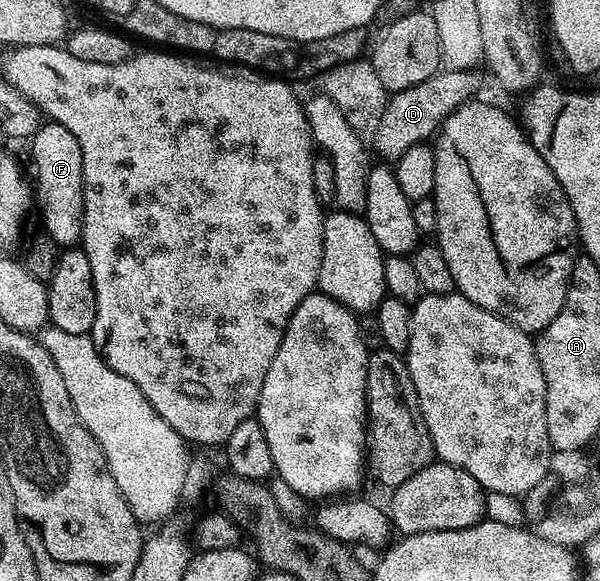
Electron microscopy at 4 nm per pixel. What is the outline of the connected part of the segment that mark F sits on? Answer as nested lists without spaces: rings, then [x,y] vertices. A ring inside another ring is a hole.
[[[43,122],[28,140],[30,160],[34,163],[36,185],[36,212],[42,215],[41,231],[52,237],[60,246],[74,246],[82,238],[82,219],[84,218],[84,158],[80,155],[80,142],[64,126],[53,122]]]

